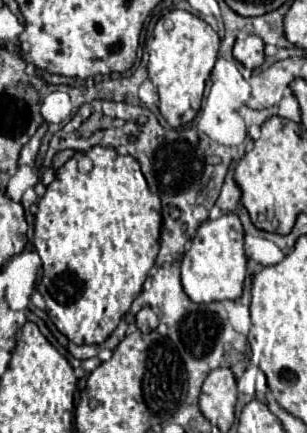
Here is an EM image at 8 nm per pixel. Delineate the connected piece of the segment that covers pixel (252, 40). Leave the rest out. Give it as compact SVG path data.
M251 34L237 38L237 42L233 46L233 56L235 56L235 60L239 60L249 70L259 68L265 60L263 40L259 36L251 36Z

